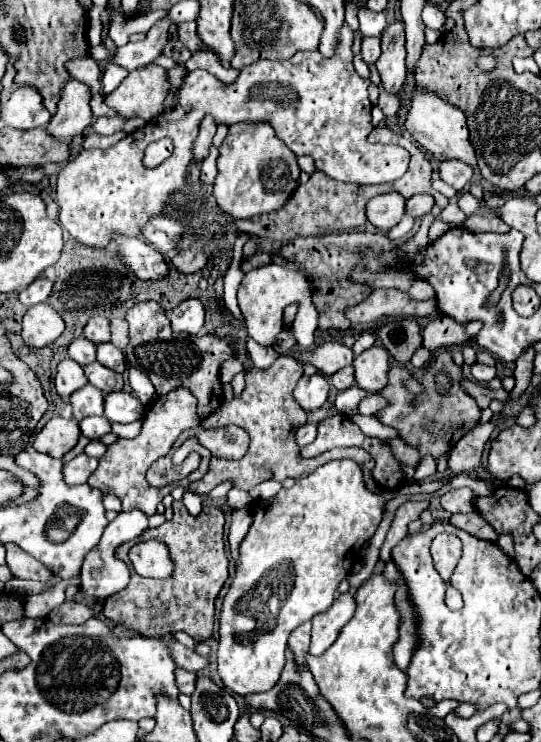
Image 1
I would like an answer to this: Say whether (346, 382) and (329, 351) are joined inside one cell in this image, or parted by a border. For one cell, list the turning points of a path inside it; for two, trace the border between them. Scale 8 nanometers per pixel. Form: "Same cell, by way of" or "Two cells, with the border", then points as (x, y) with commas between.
Two cells, with the border (328, 378), (332, 376), (332, 374), (335, 374), (336, 372), (342, 370), (342, 368), (345, 368), (349, 365), (353, 365)

